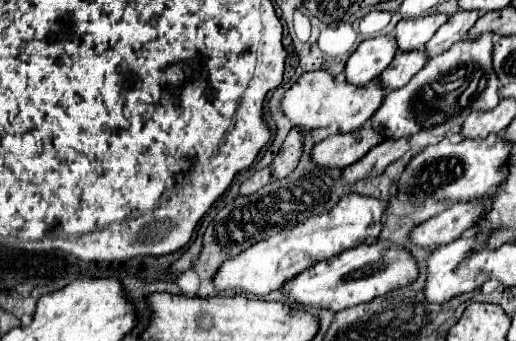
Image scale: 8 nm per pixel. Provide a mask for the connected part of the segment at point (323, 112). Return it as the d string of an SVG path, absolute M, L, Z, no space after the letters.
M304 72L290 90L286 90L280 108L284 116L292 122L296 128L328 128L338 126L340 132L354 132L358 130L382 104L384 100L384 88L380 82L370 82L366 86L354 86L346 84L344 80L332 78L328 72Z

